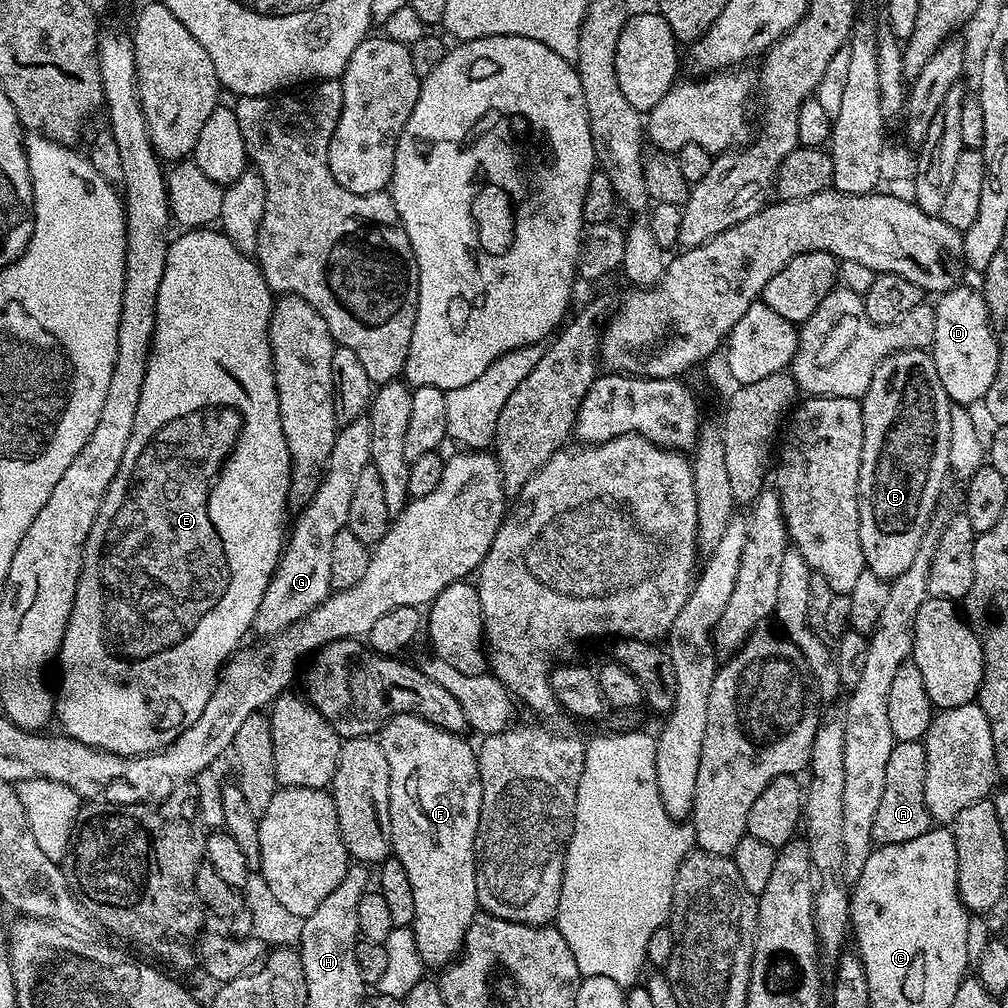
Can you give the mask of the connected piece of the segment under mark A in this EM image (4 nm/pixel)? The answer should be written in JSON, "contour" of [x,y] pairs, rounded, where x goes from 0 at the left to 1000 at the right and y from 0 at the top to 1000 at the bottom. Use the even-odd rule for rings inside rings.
{"contour":[[[914,735],[886,737],[883,752],[879,755],[879,780],[875,784],[875,796],[871,796],[871,808],[867,808],[865,832],[870,838],[903,835],[911,827],[919,827],[926,820],[921,807],[917,781],[919,780],[919,744]]]}

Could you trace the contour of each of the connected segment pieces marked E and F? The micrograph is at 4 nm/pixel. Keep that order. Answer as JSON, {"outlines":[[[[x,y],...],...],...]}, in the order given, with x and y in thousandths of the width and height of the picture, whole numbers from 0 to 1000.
{"outlines":[[[[190,224],[179,235],[172,237],[165,248],[165,268],[161,268],[161,284],[157,284],[155,297],[155,326],[151,332],[151,348],[147,351],[145,375],[141,379],[141,395],[137,395],[137,411],[133,411],[133,428],[129,431],[129,438],[125,438],[125,450],[121,450],[121,462],[117,462],[117,470],[113,470],[113,478],[103,491],[101,502],[97,506],[97,514],[93,514],[93,522],[85,534],[81,565],[77,573],[77,585],[73,589],[73,601],[69,609],[69,617],[65,621],[65,629],[62,633],[58,663],[60,659],[60,687],[54,690],[54,710],[62,721],[63,729],[73,732],[90,742],[100,742],[102,746],[112,746],[118,750],[145,750],[149,746],[157,746],[167,738],[173,737],[185,723],[196,716],[196,708],[204,704],[204,696],[208,696],[208,688],[214,680],[214,673],[218,670],[223,655],[243,638],[242,630],[251,626],[250,618],[256,609],[256,601],[260,601],[260,589],[264,589],[264,581],[270,576],[271,569],[278,557],[278,550],[284,539],[284,520],[282,524],[282,511],[288,501],[288,485],[290,483],[290,451],[284,442],[284,431],[280,431],[280,415],[276,411],[276,387],[270,366],[270,348],[266,338],[266,324],[270,314],[272,291],[270,285],[264,280],[257,262],[247,251],[241,250],[220,228],[210,224]]],[[[417,709],[392,710],[385,715],[375,727],[375,733],[379,740],[379,748],[383,748],[383,756],[387,760],[387,827],[389,828],[389,845],[395,855],[399,855],[403,862],[403,868],[407,871],[407,883],[411,883],[411,911],[408,915],[411,935],[415,935],[415,946],[422,961],[439,961],[448,955],[456,947],[460,939],[462,923],[468,917],[468,912],[474,907],[474,879],[472,878],[472,828],[474,827],[474,812],[478,804],[478,776],[476,775],[476,765],[472,755],[474,746],[460,735],[459,729],[443,726],[435,720],[431,720],[425,714],[420,714]]]]}

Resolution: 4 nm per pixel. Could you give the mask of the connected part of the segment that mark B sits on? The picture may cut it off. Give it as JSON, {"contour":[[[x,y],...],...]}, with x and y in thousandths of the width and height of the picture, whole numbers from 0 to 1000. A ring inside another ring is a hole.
{"contour":[[[916,345],[885,349],[867,367],[867,375],[863,375],[863,383],[855,395],[855,462],[851,474],[853,487],[853,533],[855,534],[855,550],[860,566],[871,569],[871,573],[882,577],[889,575],[897,565],[907,558],[907,550],[911,550],[911,542],[918,528],[926,519],[925,507],[929,504],[929,495],[937,484],[937,475],[942,472],[942,415],[946,402],[941,397],[938,387],[935,387],[935,379],[931,376],[931,367],[927,367],[924,348]]]}

